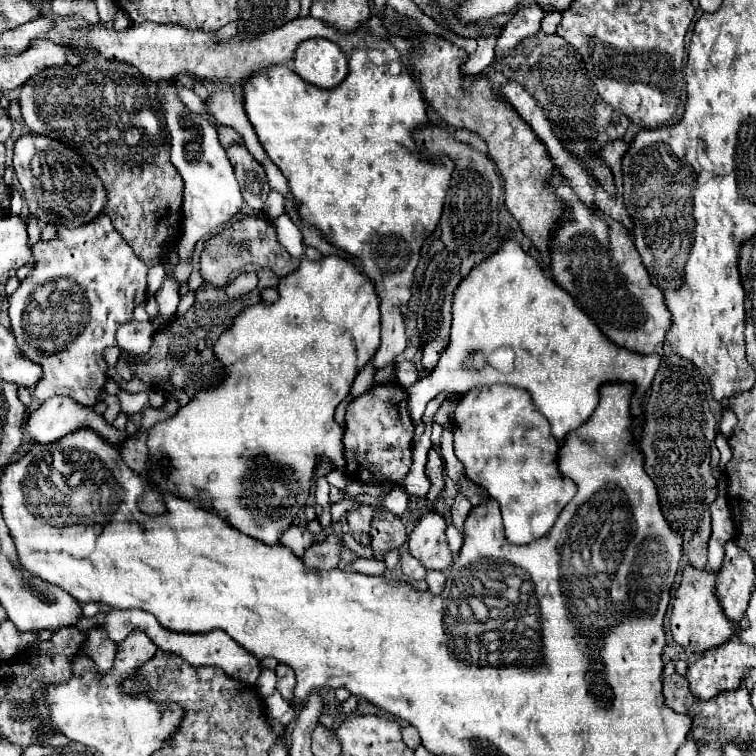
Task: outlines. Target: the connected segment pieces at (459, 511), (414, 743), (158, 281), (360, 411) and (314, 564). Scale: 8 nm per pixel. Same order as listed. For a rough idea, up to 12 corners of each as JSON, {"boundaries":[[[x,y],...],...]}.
{"boundaries":[[[457,493],[451,505],[451,519],[457,529],[463,527],[469,513],[467,495]],[[403,727],[403,741],[407,747],[419,747],[417,729]],[[161,265],[149,269],[147,293],[155,295],[163,285],[165,269]],[[373,385],[345,411],[347,477],[403,485],[407,391]],[[337,535],[313,543],[303,563],[309,569],[335,569],[341,541]]]}

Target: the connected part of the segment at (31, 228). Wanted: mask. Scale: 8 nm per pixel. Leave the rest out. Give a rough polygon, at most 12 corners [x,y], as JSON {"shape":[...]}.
{"shape":[[38,219],[27,221],[28,243],[32,247],[40,240]]}

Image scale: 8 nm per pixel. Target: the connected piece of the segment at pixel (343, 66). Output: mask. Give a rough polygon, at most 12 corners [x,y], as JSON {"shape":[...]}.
{"shape":[[303,41],[293,59],[307,83],[337,87],[347,57],[333,41]]}

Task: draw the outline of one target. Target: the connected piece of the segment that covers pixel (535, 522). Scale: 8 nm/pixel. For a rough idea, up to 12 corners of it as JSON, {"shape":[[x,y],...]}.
{"shape":[[471,389],[453,417],[467,479],[531,543],[575,495],[529,393]]}

